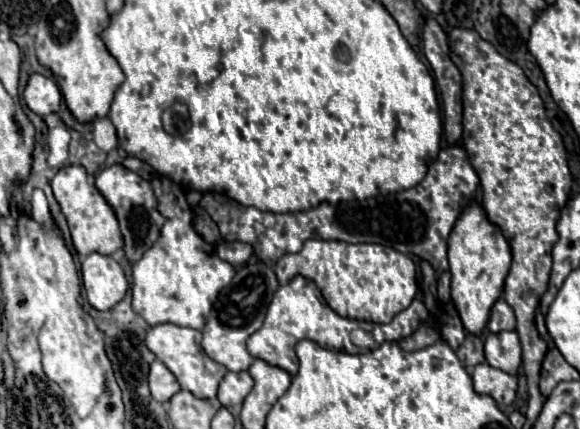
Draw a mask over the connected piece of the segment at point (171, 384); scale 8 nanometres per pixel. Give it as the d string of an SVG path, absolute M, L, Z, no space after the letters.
M154 360L150 364L150 392L152 392L152 398L156 402L168 402L176 392L180 392L180 384L178 380L174 378L174 374L160 362L160 360Z

